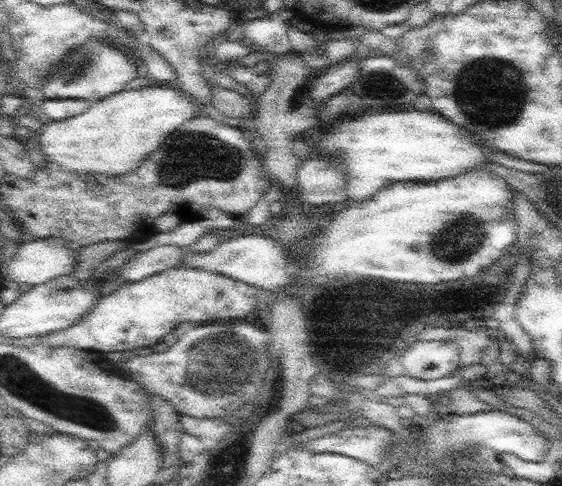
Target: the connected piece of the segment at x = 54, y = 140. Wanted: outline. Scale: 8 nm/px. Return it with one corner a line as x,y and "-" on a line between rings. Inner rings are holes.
163,85
146,86
141,90
129,90
104,97
100,102
90,105
84,112
72,118
64,120
46,121
40,130
40,151
50,163
56,163
66,170
84,172
99,176
122,176
134,172
143,164
154,150
166,140
166,137
174,132
192,117
198,116
202,110
200,102
194,96
184,93
180,89
164,87

